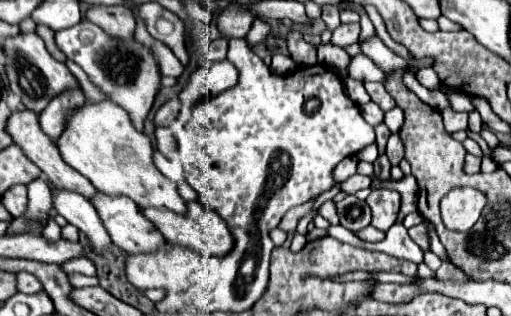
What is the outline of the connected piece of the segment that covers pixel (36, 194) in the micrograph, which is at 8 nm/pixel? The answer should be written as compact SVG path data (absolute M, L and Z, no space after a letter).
M32 180L28 184L28 210L26 218L44 218L52 208L52 194L50 186L44 180Z

